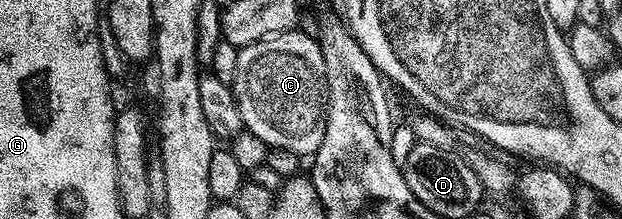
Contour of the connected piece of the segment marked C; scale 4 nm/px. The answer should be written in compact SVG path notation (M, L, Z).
M301 29L289 30L287 34L272 34L251 46L241 47L232 89L243 127L249 133L260 136L267 147L288 148L288 152L296 152L300 156L313 156L320 148L326 131L326 73L321 45L302 33Z

